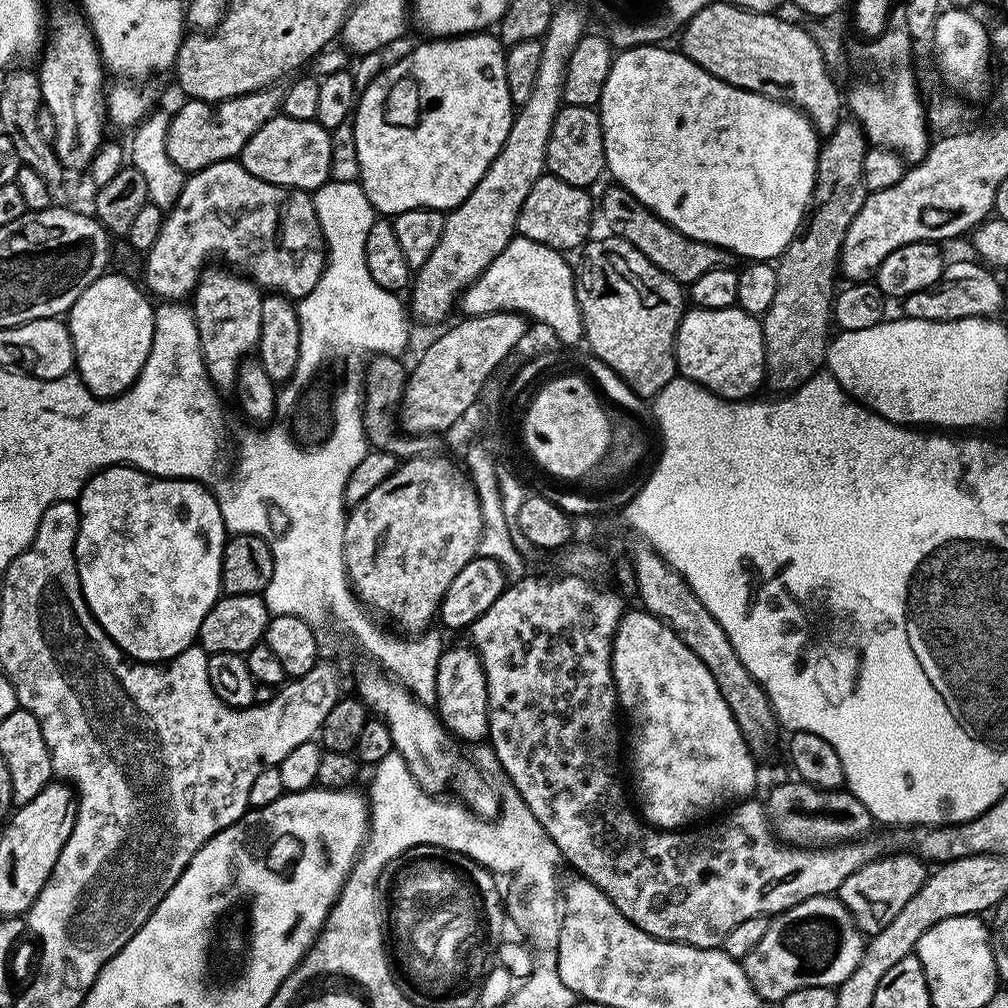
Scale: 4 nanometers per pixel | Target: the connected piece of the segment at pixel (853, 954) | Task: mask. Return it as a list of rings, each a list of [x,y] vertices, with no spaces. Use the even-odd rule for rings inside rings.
[[[835,895],[806,898],[798,906],[773,915],[768,920],[766,934],[750,954],[742,961],[750,986],[760,996],[761,1001],[779,1002],[794,990],[806,990],[810,986],[839,988],[864,953],[865,933],[861,932],[844,903]]]

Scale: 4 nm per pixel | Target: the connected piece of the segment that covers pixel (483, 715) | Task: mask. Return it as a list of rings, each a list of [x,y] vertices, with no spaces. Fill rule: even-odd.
[[[464,644],[458,645],[457,648],[445,647],[444,653],[440,655],[440,661],[436,664],[434,711],[453,737],[461,741],[480,740],[488,736],[486,674],[476,649]]]

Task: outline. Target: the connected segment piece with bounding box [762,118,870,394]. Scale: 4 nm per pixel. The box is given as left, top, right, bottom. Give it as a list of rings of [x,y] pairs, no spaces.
[[[842,118],[838,126],[829,136],[823,137],[820,153],[816,159],[816,181],[812,197],[808,203],[808,211],[796,237],[786,246],[786,250],[778,258],[775,265],[778,274],[778,290],[774,293],[774,302],[770,302],[770,310],[762,317],[764,325],[764,384],[772,394],[787,394],[802,386],[816,372],[825,367],[830,339],[829,326],[833,323],[832,283],[838,280],[840,251],[846,238],[846,230],[850,230],[850,222],[854,222],[854,214],[862,210],[862,202],[868,197],[868,188],[862,178],[862,162],[866,158],[870,145],[862,126],[851,118]]]

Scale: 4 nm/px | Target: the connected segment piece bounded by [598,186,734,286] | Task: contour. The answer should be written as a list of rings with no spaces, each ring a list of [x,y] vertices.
[[[619,186],[611,187],[606,189],[604,197],[598,200],[598,216],[599,219],[600,216],[604,219],[604,224],[608,227],[605,229],[611,235],[630,242],[634,250],[646,254],[646,258],[650,258],[650,262],[654,262],[658,270],[670,274],[670,278],[674,278],[681,286],[691,286],[709,270],[733,267],[733,253],[710,242],[702,242],[682,234],[676,228],[671,228],[662,217],[654,215],[642,202],[638,202],[634,194]]]

